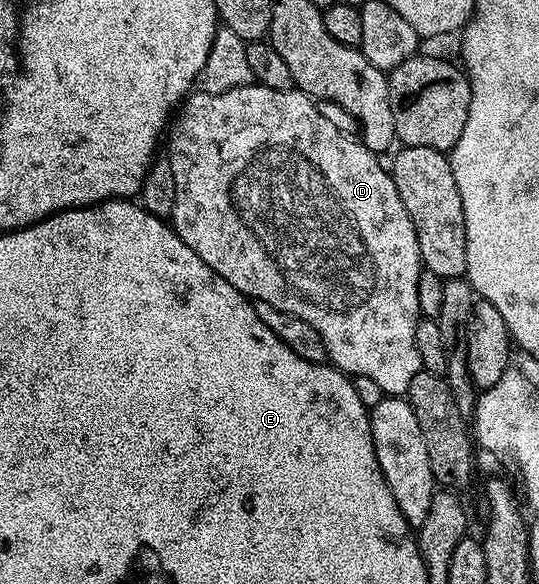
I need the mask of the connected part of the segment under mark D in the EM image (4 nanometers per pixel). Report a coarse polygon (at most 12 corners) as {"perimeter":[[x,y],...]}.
{"perimeter":[[298,88],[192,93],[169,222],[403,396],[423,270],[391,171]]}

